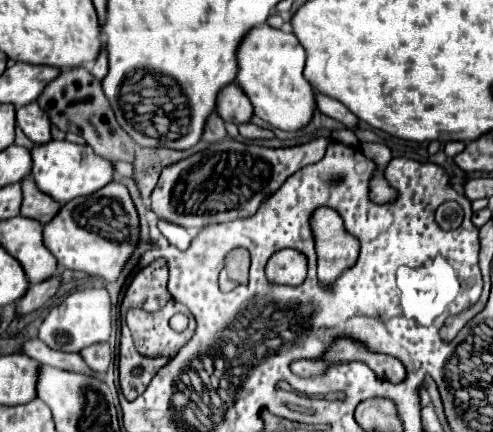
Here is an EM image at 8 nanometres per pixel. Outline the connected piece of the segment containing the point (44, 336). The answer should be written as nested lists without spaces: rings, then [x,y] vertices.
[[[86,288],[68,294],[58,306],[52,306],[48,316],[38,328],[38,338],[54,350],[62,352],[80,352],[82,348],[106,342],[110,336],[112,320],[110,320],[110,296],[104,288]]]

